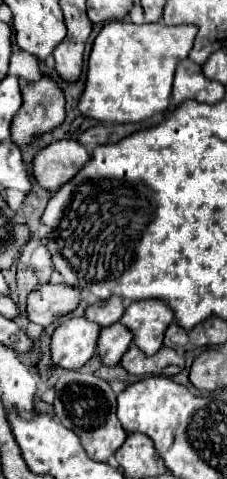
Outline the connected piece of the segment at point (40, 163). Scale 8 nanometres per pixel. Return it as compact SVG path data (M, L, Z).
M59 140L37 152L31 172L41 188L57 190L69 182L87 160L89 152L85 146L79 146L77 140Z

